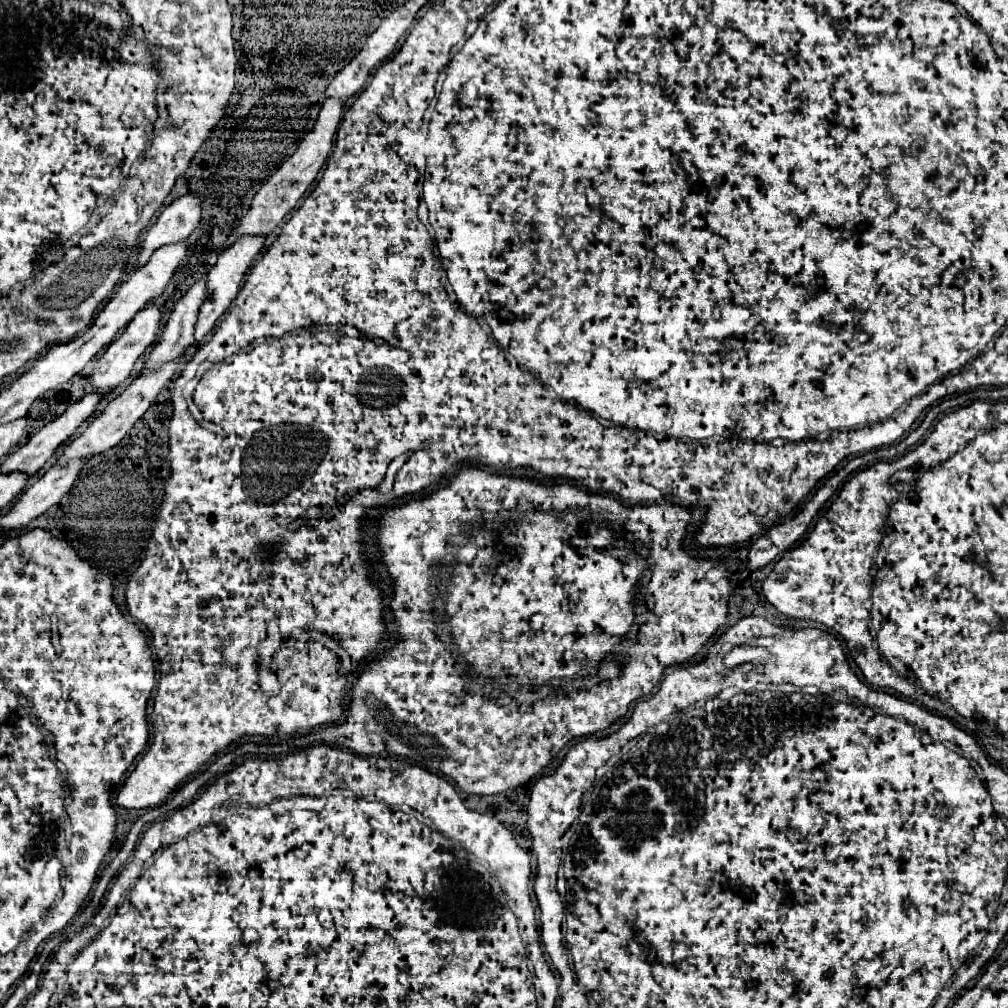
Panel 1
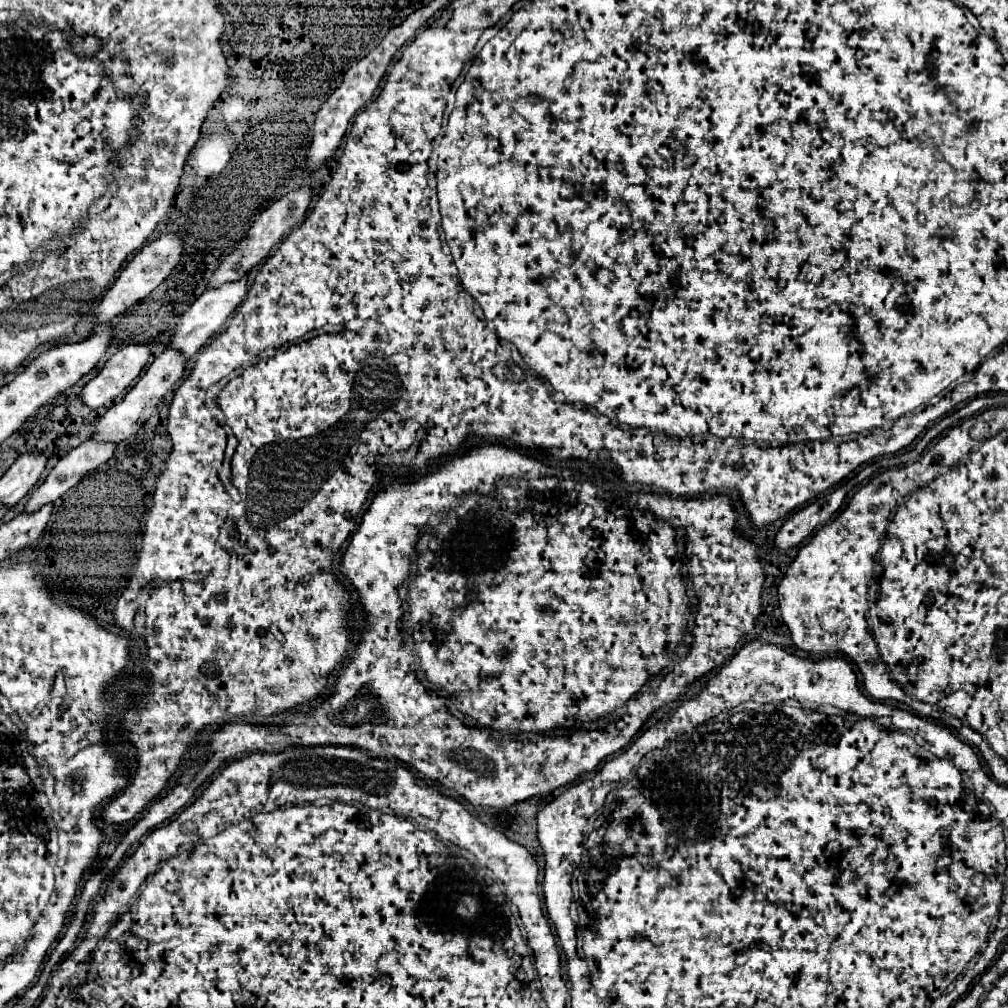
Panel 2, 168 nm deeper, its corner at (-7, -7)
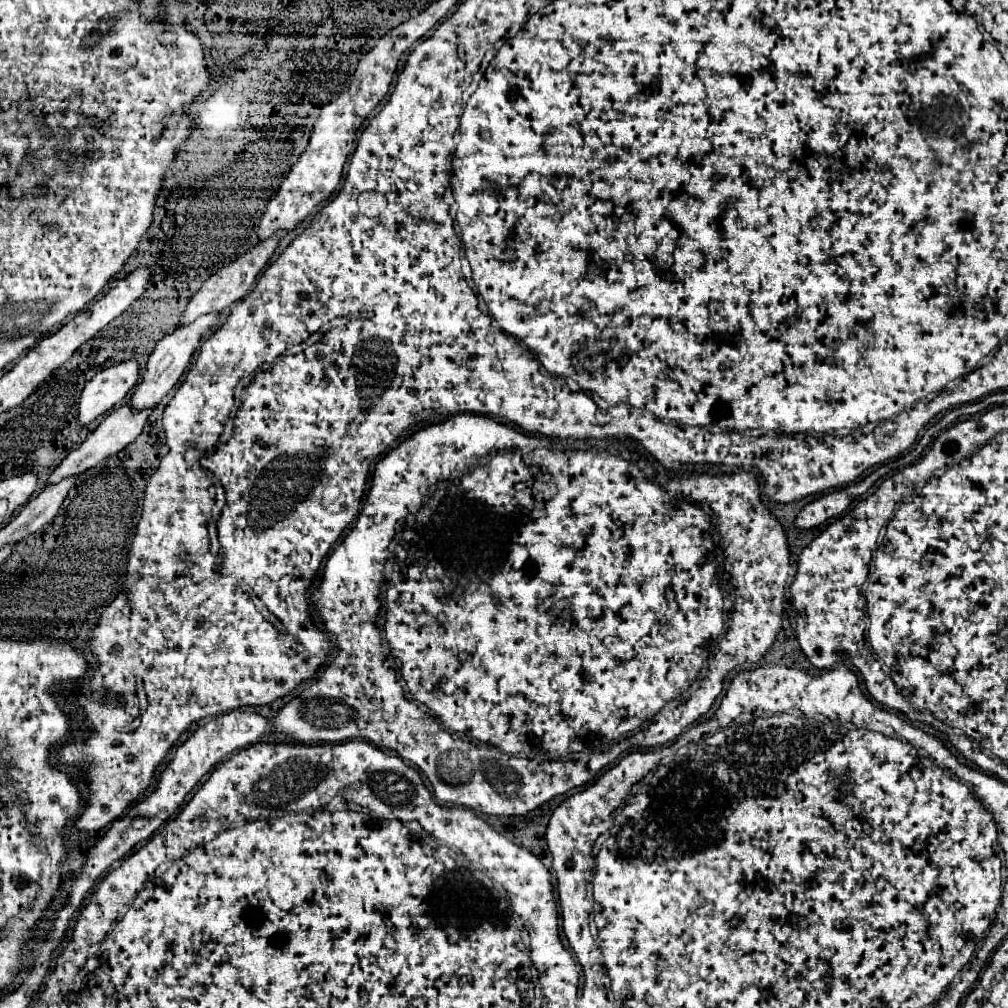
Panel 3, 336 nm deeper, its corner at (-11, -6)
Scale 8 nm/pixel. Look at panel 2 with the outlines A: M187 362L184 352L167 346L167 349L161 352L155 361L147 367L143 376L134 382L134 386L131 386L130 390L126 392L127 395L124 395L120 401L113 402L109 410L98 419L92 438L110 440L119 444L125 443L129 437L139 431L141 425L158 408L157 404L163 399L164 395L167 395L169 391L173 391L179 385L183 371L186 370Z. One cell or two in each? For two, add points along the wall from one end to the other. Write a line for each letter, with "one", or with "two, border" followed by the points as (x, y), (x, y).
A: one

